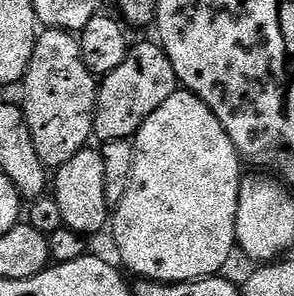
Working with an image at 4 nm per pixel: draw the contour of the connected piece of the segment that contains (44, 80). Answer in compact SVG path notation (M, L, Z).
M47 29L36 38L21 90L21 106L27 115L29 133L33 133L37 145L37 157L41 157L48 169L65 165L69 157L92 142L97 79L85 65L78 38L72 32Z

